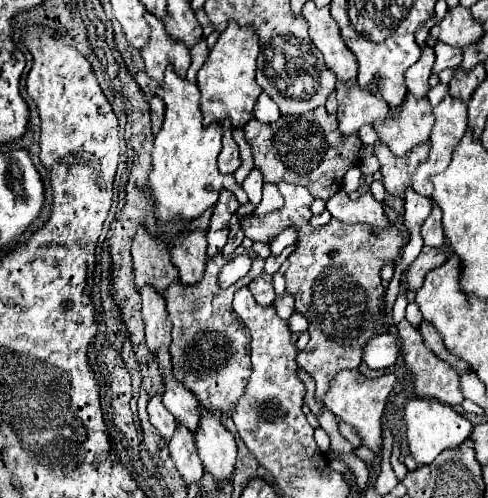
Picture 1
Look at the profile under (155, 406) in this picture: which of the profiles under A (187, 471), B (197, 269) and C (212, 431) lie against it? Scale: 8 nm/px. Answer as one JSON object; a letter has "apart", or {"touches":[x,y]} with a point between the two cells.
{"A":{"touches":[173,433]},"B":"apart","C":"apart"}

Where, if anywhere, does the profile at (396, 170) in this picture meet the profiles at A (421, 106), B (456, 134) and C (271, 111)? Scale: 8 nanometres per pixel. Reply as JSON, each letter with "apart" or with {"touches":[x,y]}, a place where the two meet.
{"A":{"touches":[398,155]},"B":{"touches":[419,165]},"C":"apart"}

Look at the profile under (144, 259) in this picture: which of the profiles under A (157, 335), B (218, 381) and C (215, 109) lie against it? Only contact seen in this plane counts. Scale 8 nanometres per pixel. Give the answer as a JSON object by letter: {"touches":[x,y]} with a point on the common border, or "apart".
{"A":{"touches":[154,288]},"B":{"touches":[169,286]},"C":"apart"}

